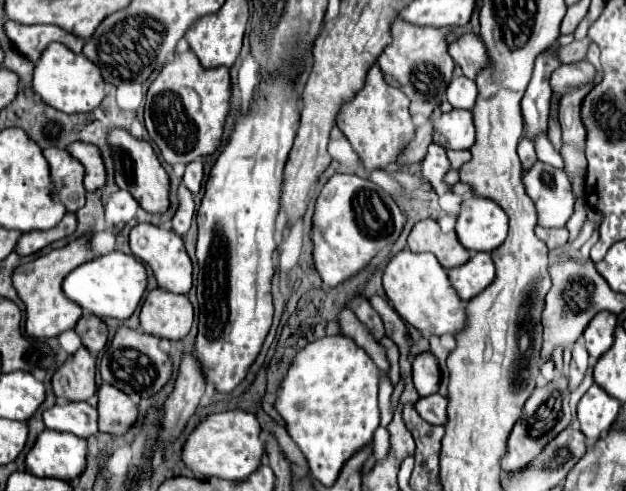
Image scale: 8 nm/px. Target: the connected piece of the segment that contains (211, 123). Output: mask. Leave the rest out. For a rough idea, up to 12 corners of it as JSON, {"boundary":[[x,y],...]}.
{"boundary":[[191,49],[147,91],[145,127],[167,163],[215,153],[229,69]]}

